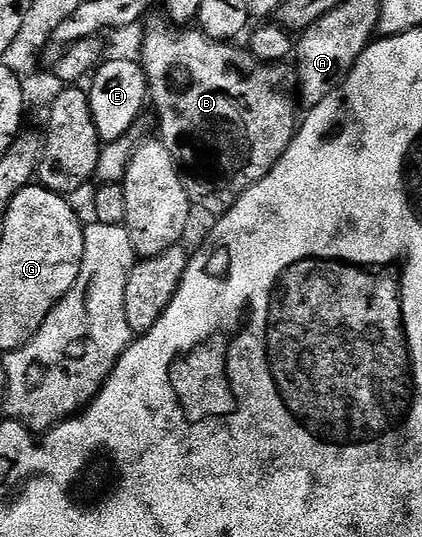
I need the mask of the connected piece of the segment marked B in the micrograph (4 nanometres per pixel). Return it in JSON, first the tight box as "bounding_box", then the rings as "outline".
{"bounding_box":[141,17,297,216],"outline":[[[148,17],[145,22],[147,31],[143,34],[141,65],[147,73],[150,105],[155,105],[155,114],[159,117],[158,141],[162,142],[169,156],[173,156],[191,205],[222,216],[250,186],[257,184],[274,168],[295,139],[297,86],[293,81],[292,67],[278,62],[262,62],[242,45],[214,42],[198,28],[176,28],[162,17],[153,17]]]}

